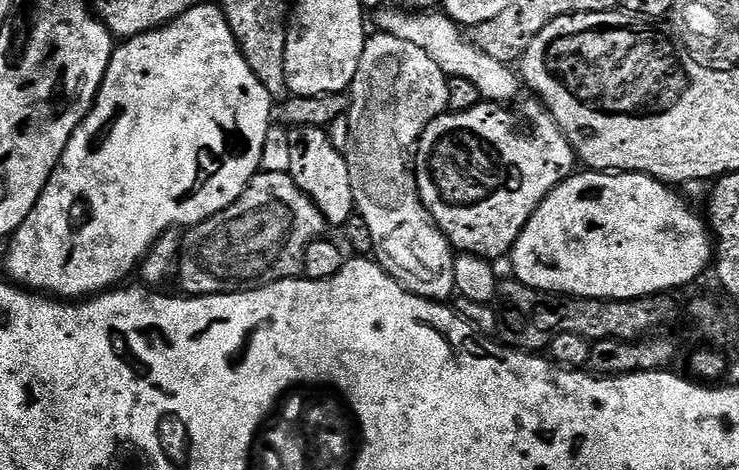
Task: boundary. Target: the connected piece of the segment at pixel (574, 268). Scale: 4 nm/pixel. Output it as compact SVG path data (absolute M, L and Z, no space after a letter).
M580 170L563 180L553 192L537 206L536 213L522 230L522 234L512 247L510 255L514 260L516 279L526 286L537 288L543 292L554 292L561 296L584 296L587 300L641 300L643 296L668 294L671 288L684 288L692 284L704 271L709 271L714 260L714 240L703 215L696 216L696 212L679 196L679 191L673 190L663 180L656 180L653 176L646 176L642 172L594 172Z

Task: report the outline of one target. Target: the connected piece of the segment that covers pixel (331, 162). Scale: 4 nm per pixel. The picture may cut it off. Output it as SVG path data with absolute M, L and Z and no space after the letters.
M293 128L290 138L290 170L292 181L314 202L329 225L347 225L352 216L357 215L354 202L354 186L350 186L350 166L345 153L334 150L327 131L323 128Z

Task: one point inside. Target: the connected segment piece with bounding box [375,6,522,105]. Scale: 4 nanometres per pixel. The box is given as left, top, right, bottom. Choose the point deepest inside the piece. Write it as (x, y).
(440, 36)

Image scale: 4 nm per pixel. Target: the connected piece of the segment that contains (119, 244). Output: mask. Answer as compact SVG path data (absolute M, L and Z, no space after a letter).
M201 2L177 20L171 20L164 27L151 32L143 32L137 36L129 36L121 44L124 45L121 48L119 45L112 53L100 93L97 94L92 108L88 111L87 118L74 130L34 210L30 210L22 226L10 237L12 245L8 248L7 279L25 290L47 294L49 297L59 298L64 302L91 298L123 285L127 281L124 279L131 272L133 275L139 269L144 256L152 249L163 232L172 232L177 230L176 228L181 228L181 230L194 228L203 220L208 220L214 214L231 206L248 189L248 184L254 179L256 173L261 171L262 146L266 142L266 134L274 120L274 102L266 86L262 86L262 82L258 82L258 78L250 70L230 30L230 22L219 3Z

